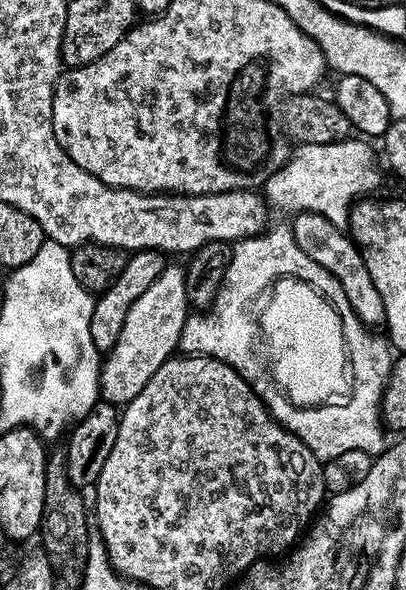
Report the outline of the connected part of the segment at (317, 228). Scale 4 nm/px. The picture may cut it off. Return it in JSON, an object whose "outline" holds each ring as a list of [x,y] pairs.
{"outline":[[[302,211],[293,219],[296,220],[291,220],[290,226],[302,253],[306,253],[306,257],[311,257],[313,261],[318,261],[318,265],[322,265],[326,273],[336,278],[338,285],[342,285],[347,300],[350,301],[350,309],[354,309],[354,313],[367,327],[379,328],[384,321],[382,297],[374,285],[374,280],[370,278],[370,269],[366,269],[366,261],[360,255],[360,248],[324,215]]]}

